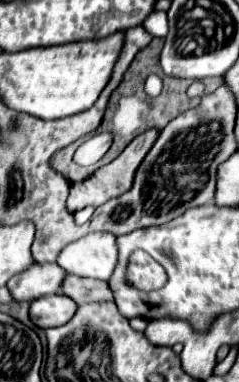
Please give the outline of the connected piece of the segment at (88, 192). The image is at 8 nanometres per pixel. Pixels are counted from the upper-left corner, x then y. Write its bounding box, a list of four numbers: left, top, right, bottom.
[67,128,161,212]

